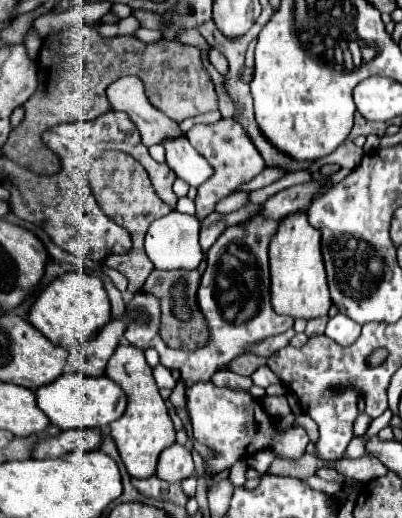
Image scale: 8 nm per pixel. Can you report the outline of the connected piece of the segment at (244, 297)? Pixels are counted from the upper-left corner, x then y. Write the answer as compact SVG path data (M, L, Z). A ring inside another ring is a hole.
M254 216L236 226L228 226L228 230L206 252L208 268L200 280L198 304L212 332L208 346L196 352L170 350L158 334L158 324L160 324L158 298L144 292L134 294L132 300L128 302L128 308L134 308L134 304L138 304L142 312L150 312L150 320L146 320L146 324L142 324L140 320L132 320L130 328L126 328L124 332L126 340L130 344L136 344L136 348L142 348L142 350L146 350L148 346L154 346L160 354L160 362L170 370L180 370L184 386L190 388L190 384L212 382L212 376L218 370L228 370L230 360L246 354L248 348L260 344L262 340L282 334L288 328L292 328L294 318L276 314L270 304L268 242L276 228L278 228L278 222L262 220L262 216ZM254 294L258 294L258 298Z

